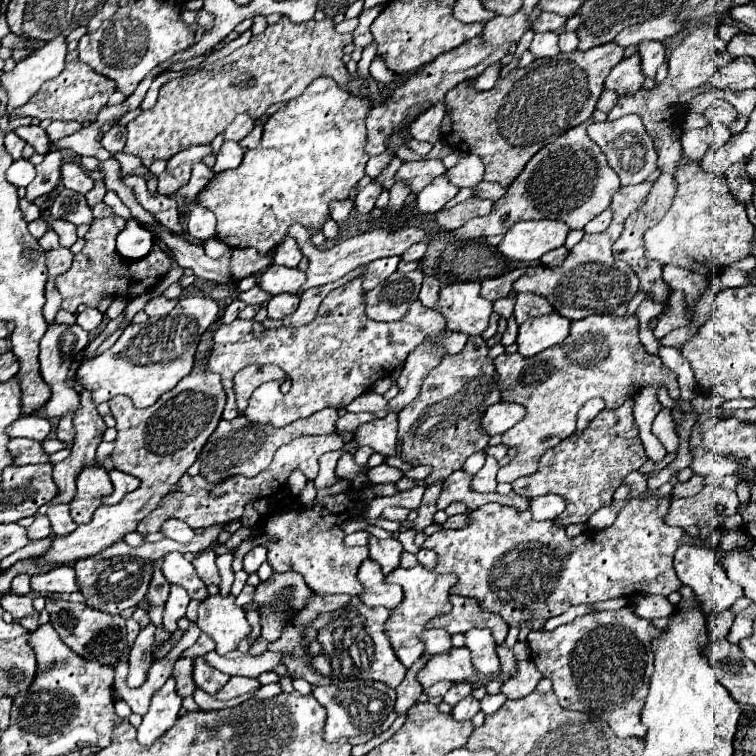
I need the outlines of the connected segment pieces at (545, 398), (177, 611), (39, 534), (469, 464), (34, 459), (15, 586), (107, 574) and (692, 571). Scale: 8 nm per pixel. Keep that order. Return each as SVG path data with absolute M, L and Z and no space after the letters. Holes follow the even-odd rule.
M590 315L572 323L570 335L562 345L546 349L546 353L538 353L532 359L520 353L504 353L494 359L494 367L502 381L502 399L526 407L524 419L502 435L504 445L518 447L518 457L498 471L498 481L508 483L534 473L538 457L574 433L576 413L588 399L600 397L606 409L614 411L650 383L666 383L670 397L674 401L680 399L676 375L640 343L636 315Z
M172 585L170 597L168 597L166 605L164 605L164 619L162 619L162 625L164 625L164 629L166 629L168 633L174 633L174 631L178 629L176 623L178 623L180 617L186 615L188 603L190 603L190 597L188 597L186 589Z
M44 505L42 509L38 509L36 521L28 527L28 537L30 539L42 539L42 537L50 535L50 521L46 517L46 509L48 509L48 505Z
M476 453L476 455L472 455L470 459L466 459L466 463L464 463L462 469L468 469L470 473L478 473L480 467L484 465L484 461L486 461L486 455L484 455L484 453Z
M12 439L10 453L16 457L14 465L48 463L48 459L50 459L50 455L42 449L42 443L34 441L34 439Z
M18 575L12 581L12 593L14 595L28 595L30 593L30 575Z
M94 557L80 559L74 567L80 593L86 597L86 605L92 607L92 609L98 609L98 611L106 611L110 615L122 615L124 609L136 607L146 597L148 585L150 585L150 579L152 579L152 573L154 573L154 565L152 565L152 561L144 559L140 563L142 571L140 573L130 573L128 577L124 573L112 573L112 569L114 567L112 567L110 559L94 559ZM112 575L120 575L118 581L112 581Z
M690 543L682 545L682 547L676 551L676 555L674 555L674 569L676 569L678 579L680 579L684 585L692 587L692 591L700 597L702 611L704 611L706 615L710 615L710 613L722 613L724 609L728 609L730 605L734 605L736 599L740 599L740 597L744 595L742 587L740 587L740 585L734 585L734 583L728 579L726 571L722 569L720 561L716 559L714 549L708 549L708 547L704 547L704 545L690 545Z

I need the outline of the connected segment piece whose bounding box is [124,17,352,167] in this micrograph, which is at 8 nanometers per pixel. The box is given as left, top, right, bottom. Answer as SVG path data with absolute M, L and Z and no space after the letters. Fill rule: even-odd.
M280 17L278 23L268 25L264 33L254 35L248 45L236 49L234 53L218 59L216 63L204 65L192 75L168 81L160 89L156 105L142 111L126 125L128 141L124 151L142 157L144 167L148 167L152 161L168 161L192 145L208 145L240 113L250 115L254 121L260 119L270 105L290 101L290 95L302 93L310 81L320 75L332 77L346 89L350 75L342 63L342 55L344 47L350 43L352 35L338 33L332 17L324 17L322 21L310 19L304 23L292 23L288 17ZM244 73L252 79L244 85L234 83L234 79Z

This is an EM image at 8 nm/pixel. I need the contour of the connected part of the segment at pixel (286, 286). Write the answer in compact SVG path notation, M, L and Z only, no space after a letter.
M270 265L260 275L260 287L268 291L270 295L278 293L298 293L300 285L306 281L306 275L298 269L282 267L282 265Z

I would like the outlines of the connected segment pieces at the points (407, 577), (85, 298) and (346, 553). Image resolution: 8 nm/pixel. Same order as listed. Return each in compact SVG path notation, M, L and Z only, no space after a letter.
M416 565L410 569L398 567L394 569L390 575L386 575L386 581L390 583L398 583L404 589L404 601L402 605L398 605L398 609L394 609L390 613L390 621L388 621L388 639L392 643L392 649L396 653L396 657L400 659L400 663L410 669L412 663L424 653L424 645L422 645L422 631L426 629L426 623L432 617L438 617L442 613L448 613L452 609L448 597L450 597L450 587L458 581L458 575L454 573L438 573L434 569L428 569L424 565Z
M110 215L106 219L94 219L90 231L86 233L86 245L84 249L74 257L72 269L56 277L56 287L62 295L62 309L74 313L78 305L86 307L98 307L100 297L108 291L112 295L122 295L122 297L138 297L142 293L148 293L150 289L156 287L156 283L164 277L164 273L170 269L170 257L154 245L152 251L140 259L140 261L126 261L118 259L116 253L116 237L124 229L124 219L118 215Z
M352 487L338 495L328 495L322 501L304 507L298 499L286 499L282 509L260 517L258 531L266 539L276 537L276 541L264 541L262 545L268 549L268 563L276 573L294 571L300 573L306 585L320 595L330 593L348 593L360 597L364 593L362 583L358 581L356 573L362 561L368 557L368 547L348 547L344 543L344 529L342 525L360 513L358 497Z

